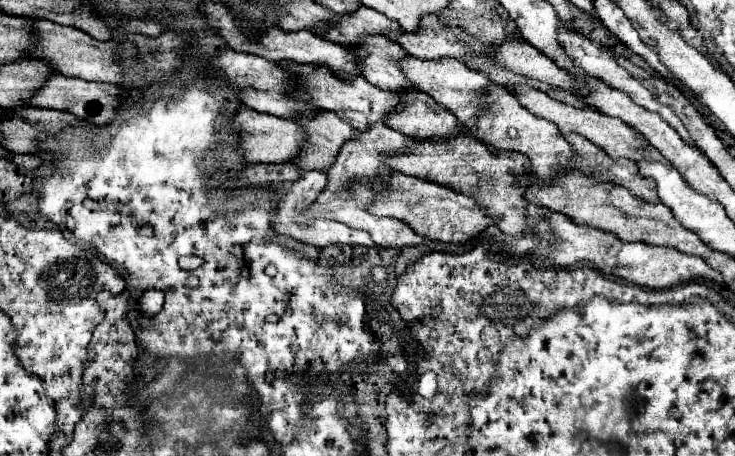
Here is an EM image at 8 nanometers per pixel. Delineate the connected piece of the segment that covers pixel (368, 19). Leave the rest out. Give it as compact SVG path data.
M362 5L362 9L358 9L358 13L344 13L338 15L342 17L342 25L338 25L338 29L330 29L330 33L318 33L318 37L324 37L326 41L334 41L338 45L350 47L358 43L358 37L362 33L378 33L378 35L386 35L390 31L400 31L400 25L392 19L388 19L386 15L368 9Z

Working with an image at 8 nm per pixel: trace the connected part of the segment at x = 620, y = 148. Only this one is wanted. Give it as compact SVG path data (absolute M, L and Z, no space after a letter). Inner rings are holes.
M518 85L518 89L508 89L510 93L514 93L514 97L518 97L518 101L522 101L524 109L530 109L530 113L534 113L536 117L544 117L546 121L554 121L554 125L558 125L558 129L562 129L562 133L578 133L582 137L586 137L588 141L592 141L594 145L598 145L600 149L604 149L612 159L634 159L638 163L638 157L642 157L642 149L638 149L638 137L634 137L634 129L630 125L626 125L622 119L614 119L608 117L596 109L578 109L578 107L570 107L562 101L556 101L552 97L548 97L546 93L532 89L528 85Z

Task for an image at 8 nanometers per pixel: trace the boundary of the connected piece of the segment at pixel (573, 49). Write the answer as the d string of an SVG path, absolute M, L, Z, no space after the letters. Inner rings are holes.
M562 25L562 33L558 33L558 41L562 41L562 47L566 49L566 53L570 53L570 57L574 57L574 61L578 61L578 65L582 65L582 69L586 69L586 73L590 73L590 77L602 79L606 85L610 85L610 87L614 87L614 89L618 89L618 91L624 91L626 95L630 95L630 99L632 99L636 105L642 105L644 109L656 111L666 123L670 123L670 125L680 133L680 137L682 137L686 143L694 145L694 141L690 141L690 135L688 135L686 127L684 127L682 121L672 113L672 109L666 107L666 105L662 105L662 103L658 103L656 97L654 97L646 87L642 87L628 71L624 71L624 69L614 61L612 55L608 55L606 51L602 51L602 49L600 49L596 43L592 43L586 35L582 35L582 33L570 33L570 29L566 29L566 27Z

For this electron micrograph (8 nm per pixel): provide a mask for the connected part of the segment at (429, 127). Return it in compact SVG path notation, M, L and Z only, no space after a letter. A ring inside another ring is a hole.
M410 89L410 93L402 93L402 97L406 97L406 105L402 105L402 109L398 109L398 113L386 121L386 125L394 131L418 139L454 137L462 133L458 119L426 93Z

